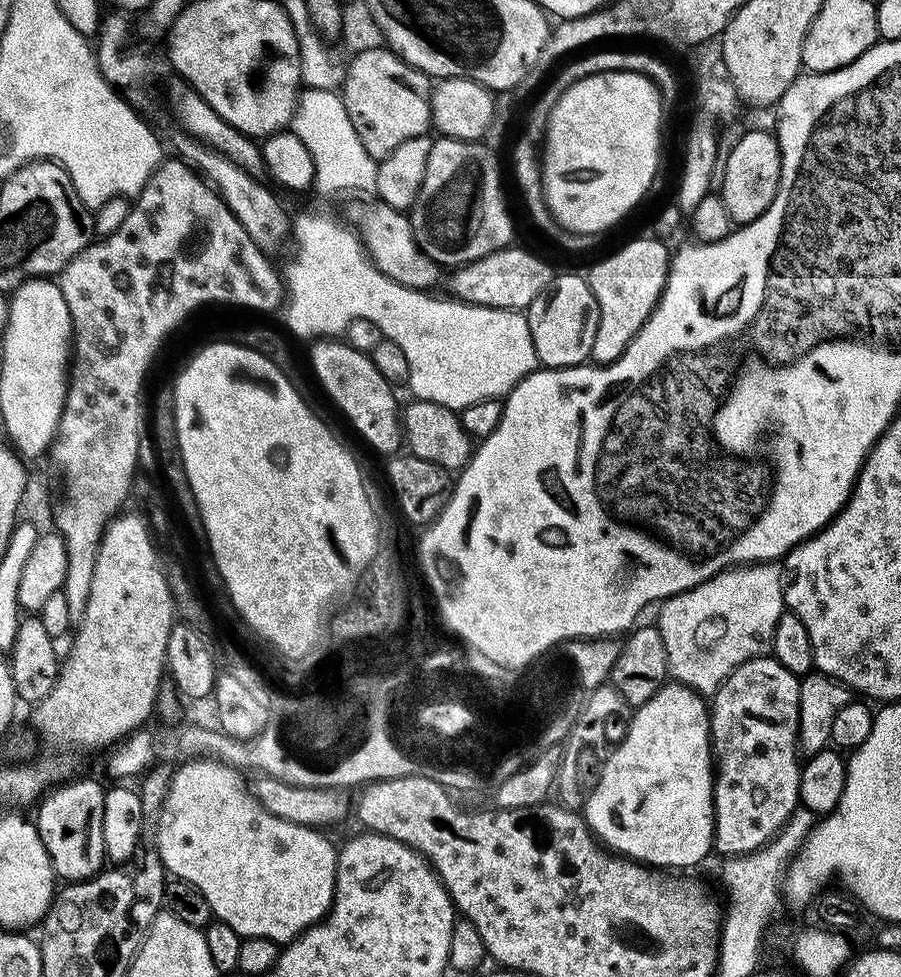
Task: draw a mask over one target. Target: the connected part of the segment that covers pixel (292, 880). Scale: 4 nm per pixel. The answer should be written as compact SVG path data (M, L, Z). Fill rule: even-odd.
M197 758L181 763L175 769L169 783L169 792L165 794L164 805L161 806L161 810L154 820L156 822L154 847L161 856L161 862L164 863L165 869L175 879L183 880L186 884L192 884L196 891L206 898L210 912L216 915L213 917L219 923L230 925L242 938L245 936L261 936L262 938L270 938L276 944L283 946L295 940L305 928L319 924L327 916L328 910L332 906L332 895L336 893L336 853L338 848L335 843L332 845L323 836L323 831L308 828L305 824L286 822L282 818L270 814L270 810L262 807L259 800L250 791L249 785L247 788L240 776L243 776L241 769L234 768L230 764L224 764L221 760Z

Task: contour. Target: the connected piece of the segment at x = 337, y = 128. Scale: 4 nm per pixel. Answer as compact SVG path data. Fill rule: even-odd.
M317 88L301 91L296 113L292 115L290 130L306 144L313 156L316 176L314 188L324 196L335 192L364 192L376 187L378 161L362 146L358 130L344 105L343 95Z

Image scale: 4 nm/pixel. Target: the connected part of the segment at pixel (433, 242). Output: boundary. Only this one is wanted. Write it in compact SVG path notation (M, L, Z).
M453 136L433 139L430 158L426 158L426 174L422 186L410 209L414 238L418 246L441 266L463 266L482 258L499 248L507 248L512 240L512 216L504 201L504 188L500 185L500 164L496 156L480 140L459 140Z

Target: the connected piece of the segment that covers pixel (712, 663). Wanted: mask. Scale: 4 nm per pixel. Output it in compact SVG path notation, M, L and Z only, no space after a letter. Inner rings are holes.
M779 563L741 564L719 572L717 576L712 576L688 592L680 592L677 596L663 601L659 605L658 627L662 642L666 642L666 658L671 679L708 698L718 691L721 682L734 669L756 656L765 655L772 646L774 626L778 626L778 618L786 611L784 582L784 573Z

